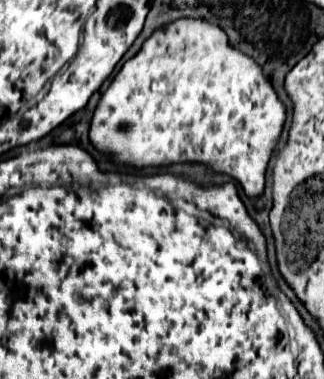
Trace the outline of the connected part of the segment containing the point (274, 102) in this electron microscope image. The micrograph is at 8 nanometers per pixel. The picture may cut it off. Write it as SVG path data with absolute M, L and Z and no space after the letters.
M178 19L156 29L136 57L128 59L102 95L92 123L90 143L106 153L112 163L144 167L168 167L176 163L200 163L214 173L236 179L254 199L264 193L266 169L280 141L286 121L286 105L264 77L260 65L240 49L228 45L228 35L204 19Z

